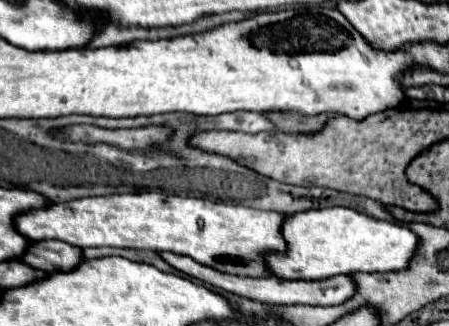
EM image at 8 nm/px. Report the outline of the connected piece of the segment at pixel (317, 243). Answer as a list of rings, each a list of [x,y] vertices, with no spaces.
[[[350,207],[310,209],[294,213],[282,225],[282,235],[288,243],[288,251],[282,255],[268,255],[268,267],[280,279],[328,279],[334,275],[352,275],[360,271],[402,271],[410,265],[410,259],[418,251],[418,237],[404,225],[374,219],[362,211]]]

